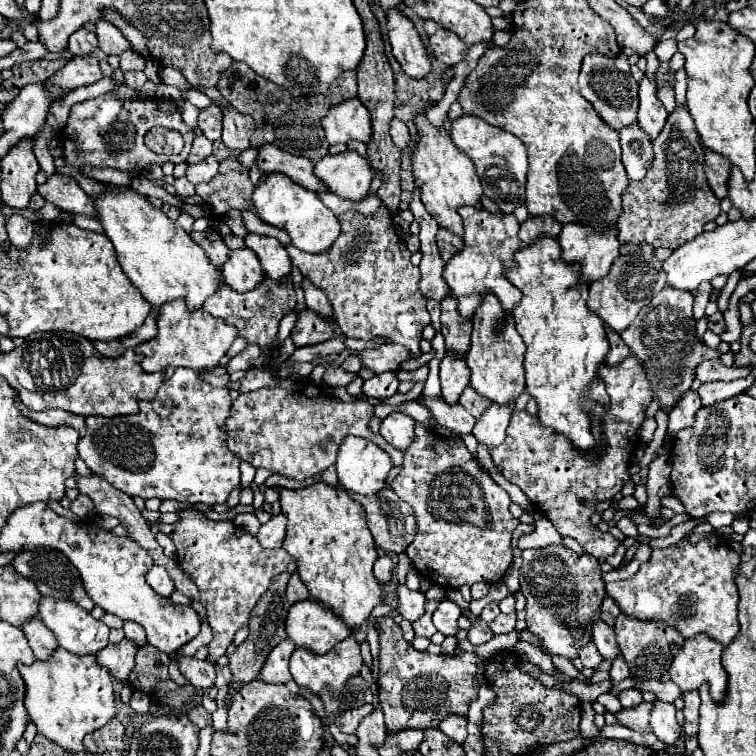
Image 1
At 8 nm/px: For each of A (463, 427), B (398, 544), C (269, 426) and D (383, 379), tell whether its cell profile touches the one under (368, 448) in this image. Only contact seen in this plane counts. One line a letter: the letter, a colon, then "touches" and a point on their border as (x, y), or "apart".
A: apart
B: touches (366, 494)
C: touches (341, 442)
D: apart

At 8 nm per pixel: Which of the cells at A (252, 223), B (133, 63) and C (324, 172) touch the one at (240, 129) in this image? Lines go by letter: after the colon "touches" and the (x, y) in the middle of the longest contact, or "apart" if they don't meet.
A: apart
B: apart
C: apart

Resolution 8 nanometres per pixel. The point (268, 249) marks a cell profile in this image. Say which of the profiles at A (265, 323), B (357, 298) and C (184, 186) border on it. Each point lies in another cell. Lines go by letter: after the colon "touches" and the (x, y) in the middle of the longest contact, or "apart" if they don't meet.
A: touches (276, 281)
B: touches (288, 254)
C: apart

